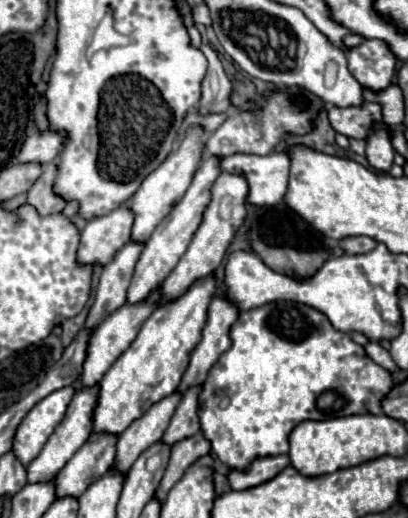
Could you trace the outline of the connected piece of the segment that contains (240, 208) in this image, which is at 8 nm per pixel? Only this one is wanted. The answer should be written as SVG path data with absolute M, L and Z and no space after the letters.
M223 172L221 178L217 178L217 182L213 184L213 202L207 206L201 226L193 234L187 252L181 256L173 272L161 284L161 296L163 296L161 302L167 302L169 298L177 298L177 294L183 294L197 278L203 278L205 274L211 274L213 270L217 270L217 266L223 262L223 256L229 244L235 238L235 232L243 226L247 218L247 208L245 208L247 196L249 196L249 184L243 174Z

